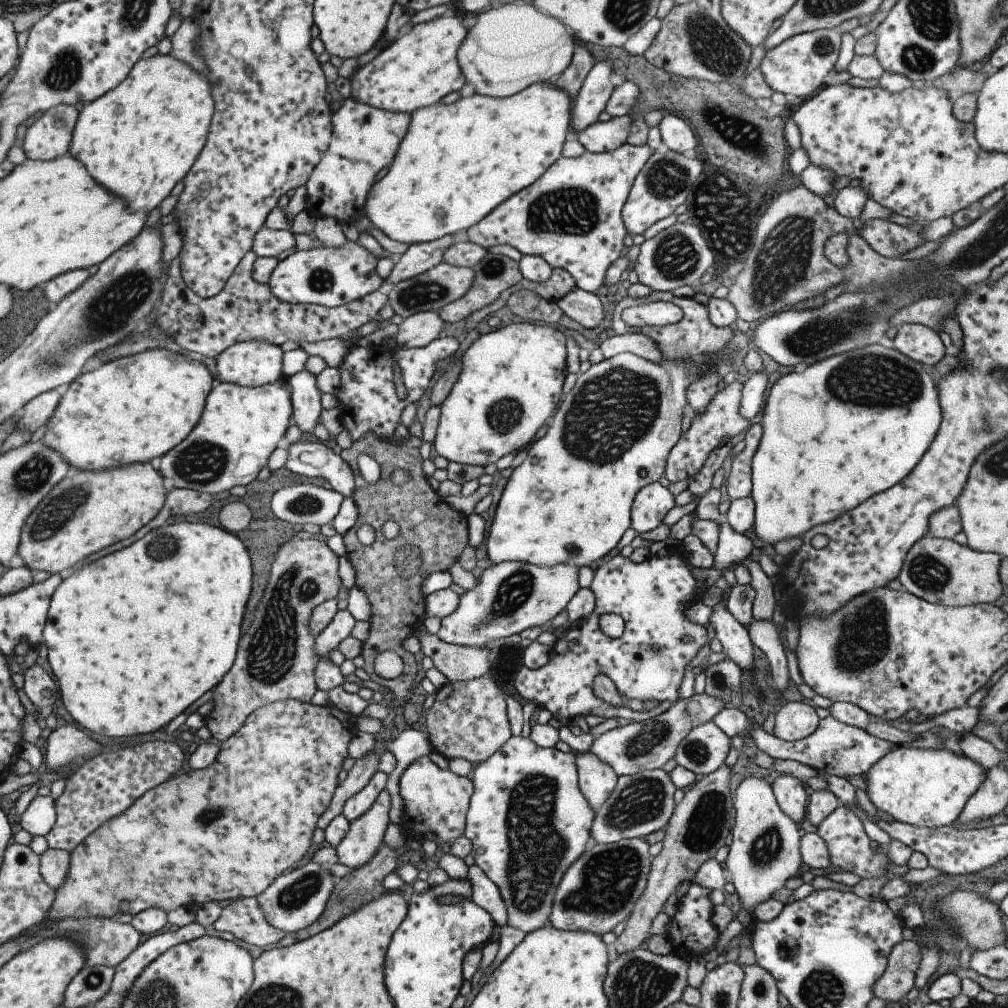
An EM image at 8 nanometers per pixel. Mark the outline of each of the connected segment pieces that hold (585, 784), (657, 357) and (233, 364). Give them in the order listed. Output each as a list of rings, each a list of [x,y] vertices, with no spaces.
[[[591,752],[578,753],[574,757],[578,788],[587,804],[596,811],[609,798],[618,776],[609,764],[601,762]]]
[[[639,333],[613,335],[613,337],[601,342],[598,349],[604,359],[624,352],[635,354],[635,356],[649,362],[661,362],[662,359],[657,344]]]
[[[247,340],[228,346],[215,359],[217,378],[220,382],[237,384],[245,387],[259,387],[283,380],[281,348],[265,340]]]

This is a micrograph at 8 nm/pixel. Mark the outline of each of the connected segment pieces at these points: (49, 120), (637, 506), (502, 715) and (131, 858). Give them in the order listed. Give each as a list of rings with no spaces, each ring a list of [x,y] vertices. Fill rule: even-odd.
[[[58,104],[31,122],[21,142],[27,159],[48,161],[68,152],[77,107]]]
[[[659,482],[648,484],[637,491],[630,508],[629,528],[641,534],[661,524],[673,506],[674,496]]]
[[[488,674],[437,688],[434,702],[425,714],[423,732],[427,735],[427,742],[431,750],[447,760],[463,758],[479,764],[512,737],[504,694]]]
[[[289,699],[257,708],[245,718],[237,732],[221,742],[219,752],[212,764],[203,769],[191,769],[150,788],[121,814],[100,824],[69,853],[69,868],[67,868],[63,884],[55,890],[55,898],[47,912],[47,922],[59,922],[59,920],[69,917],[89,918],[89,916],[111,919],[121,910],[125,910],[125,914],[133,916],[146,908],[160,908],[163,912],[168,913],[179,907],[196,909],[211,901],[221,902],[221,900],[259,896],[277,878],[277,875],[289,870],[291,866],[293,867],[309,850],[312,843],[311,835],[316,828],[317,819],[327,810],[331,795],[337,786],[337,774],[341,770],[343,759],[348,757],[347,745],[356,733],[355,717],[341,712],[329,702],[320,706]]]

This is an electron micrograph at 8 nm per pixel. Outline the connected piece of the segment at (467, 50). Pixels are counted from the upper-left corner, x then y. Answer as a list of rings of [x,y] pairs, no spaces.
[[[507,3],[476,13],[475,24],[467,29],[465,40],[457,47],[456,60],[461,74],[474,92],[483,96],[508,97],[535,82],[550,83],[569,66],[574,43],[569,30],[557,19],[537,12],[532,4]]]

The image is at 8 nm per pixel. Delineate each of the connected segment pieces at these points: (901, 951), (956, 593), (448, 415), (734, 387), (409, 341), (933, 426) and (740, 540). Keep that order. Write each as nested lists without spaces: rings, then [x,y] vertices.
[[[901,940],[889,951],[883,974],[873,984],[873,994],[885,1002],[897,1002],[914,986],[914,976],[921,960],[917,941]]]
[[[927,534],[907,551],[897,580],[909,594],[929,603],[948,607],[993,604],[1003,594],[998,576],[1001,559],[998,554],[977,552],[967,545],[959,545],[953,539]]]
[[[511,323],[480,335],[460,358],[461,372],[449,394],[439,405],[438,425],[433,437],[435,454],[451,462],[483,467],[509,454],[526,448],[535,432],[555,412],[565,380],[565,336],[553,326]]]
[[[737,381],[726,384],[723,390],[717,391],[715,396],[711,398],[707,408],[705,408],[705,412],[692,415],[691,426],[681,433],[679,440],[669,451],[666,458],[664,477],[670,483],[692,479],[697,470],[703,466],[703,462],[707,460],[709,452],[713,448],[717,448],[717,444],[721,444],[723,438],[731,439],[733,436],[737,436],[737,434],[741,434],[741,432],[745,432],[749,428],[748,420],[745,420],[739,414],[741,388],[742,384]]]
[[[437,311],[418,312],[402,320],[393,340],[400,348],[423,347],[439,336],[443,324]]]
[[[869,344],[859,350],[851,350],[851,352],[845,352],[839,356],[831,356],[821,362],[817,361],[815,364],[807,366],[801,373],[789,372],[773,383],[761,410],[762,416],[759,422],[762,430],[761,438],[759,438],[757,450],[751,458],[750,498],[754,502],[753,530],[757,538],[773,545],[773,542],[783,540],[783,538],[801,537],[805,530],[835,520],[838,516],[861,504],[863,500],[901,482],[908,472],[915,468],[915,464],[921,460],[921,456],[929,448],[941,420],[936,388],[933,386],[932,379],[921,366],[918,362],[903,356],[898,350],[884,348],[879,344]]]
[[[726,521],[721,522],[719,526],[715,554],[712,554],[713,568],[724,572],[750,557],[753,546],[747,536],[735,532]]]

